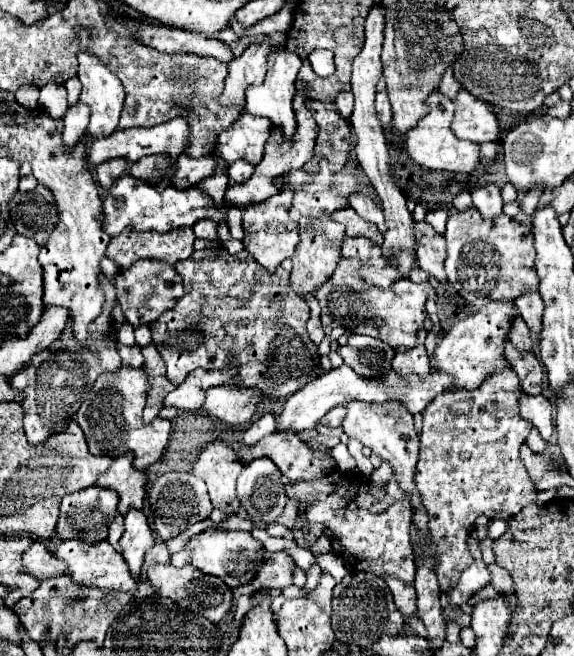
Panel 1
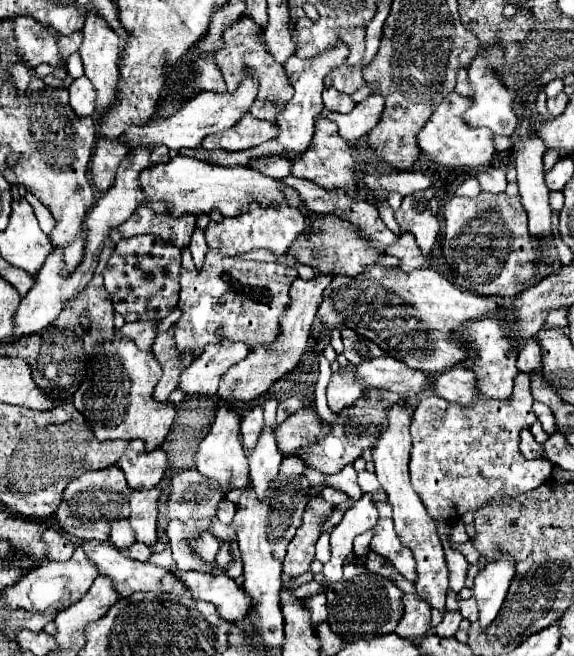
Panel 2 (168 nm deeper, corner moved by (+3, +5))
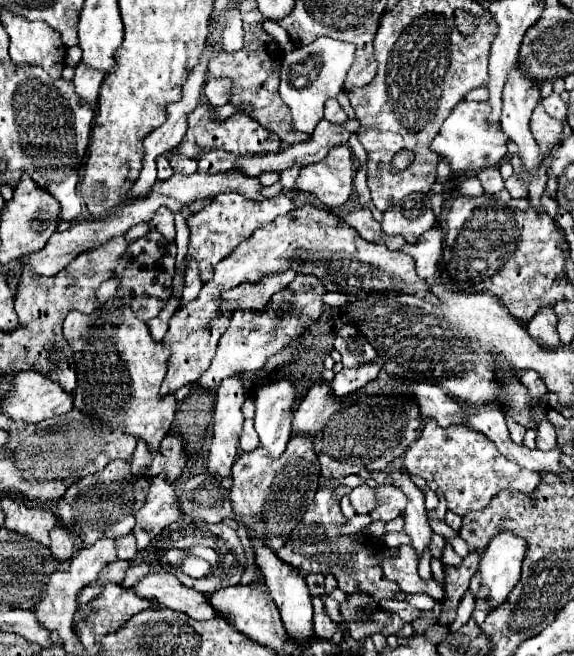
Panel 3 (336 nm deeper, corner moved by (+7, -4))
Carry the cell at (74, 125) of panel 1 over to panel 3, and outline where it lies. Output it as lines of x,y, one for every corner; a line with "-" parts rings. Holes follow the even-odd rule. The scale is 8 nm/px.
79,63
75,67
75,91
81,99
85,99
89,105
97,105
97,95
99,95
99,87
105,75
101,75
101,71
93,71
93,67
85,67
85,63

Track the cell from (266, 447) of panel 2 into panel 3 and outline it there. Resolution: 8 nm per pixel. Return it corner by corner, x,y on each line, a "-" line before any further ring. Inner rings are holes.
287,377
259,387
255,391
255,395
253,395
253,403
255,403
255,431
259,433
261,447
267,449
271,457
279,457
285,451
287,441
291,439
291,419
293,419
295,399
297,399
297,385
295,385
293,379
287,379

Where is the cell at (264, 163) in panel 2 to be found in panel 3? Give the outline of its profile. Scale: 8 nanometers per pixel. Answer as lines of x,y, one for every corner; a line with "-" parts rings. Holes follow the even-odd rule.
291,167
291,169
285,169
285,171
281,173
281,185
283,185
285,191
291,191
291,189
293,189
295,179
297,179
297,175
299,175
299,169
301,169
301,167

